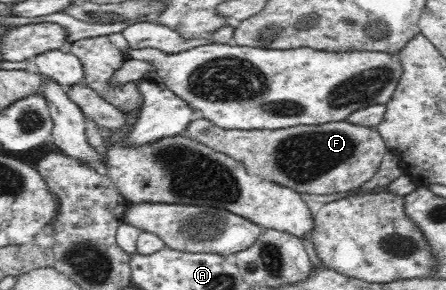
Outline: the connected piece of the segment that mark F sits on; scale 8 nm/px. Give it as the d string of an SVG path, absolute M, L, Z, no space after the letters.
M196 119L181 135L237 159L250 175L309 195L334 195L361 187L376 175L388 153L377 128L348 121L278 130L223 130L213 122Z

